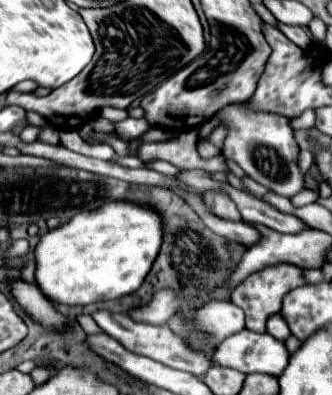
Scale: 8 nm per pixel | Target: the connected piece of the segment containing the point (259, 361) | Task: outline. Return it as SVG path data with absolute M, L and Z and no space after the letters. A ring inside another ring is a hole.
M242 330L228 336L212 354L212 360L222 368L234 368L244 374L262 373L280 376L288 364L288 350L274 336Z

